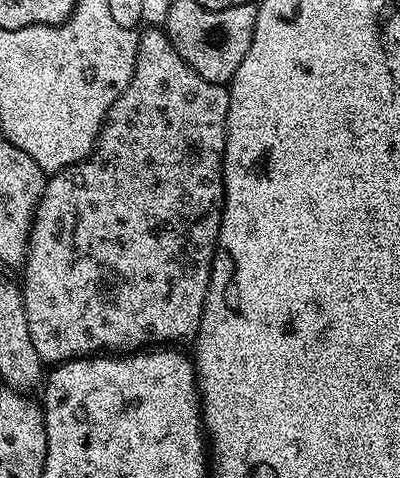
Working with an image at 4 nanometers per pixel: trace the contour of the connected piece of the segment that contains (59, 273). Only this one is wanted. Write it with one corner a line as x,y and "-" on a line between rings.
162,27
151,28
140,35
133,78
129,86
125,86
121,98
117,98
117,102
109,106
109,114
103,119
95,147
91,149
86,160
63,168
48,179
35,211
35,221
31,224
27,259
21,265
21,287
25,318
29,318
29,334
33,337
33,347
37,349
44,365
63,364
66,360
92,354
130,354
148,346
162,345
164,342
179,346
182,345
182,340
194,341
201,326
201,314
211,277
211,263
215,257
215,243
223,217
223,155
230,97
231,93
224,85
201,78
201,74
197,74
197,70
193,70
193,66
189,66
189,62
185,62
181,54
177,54

